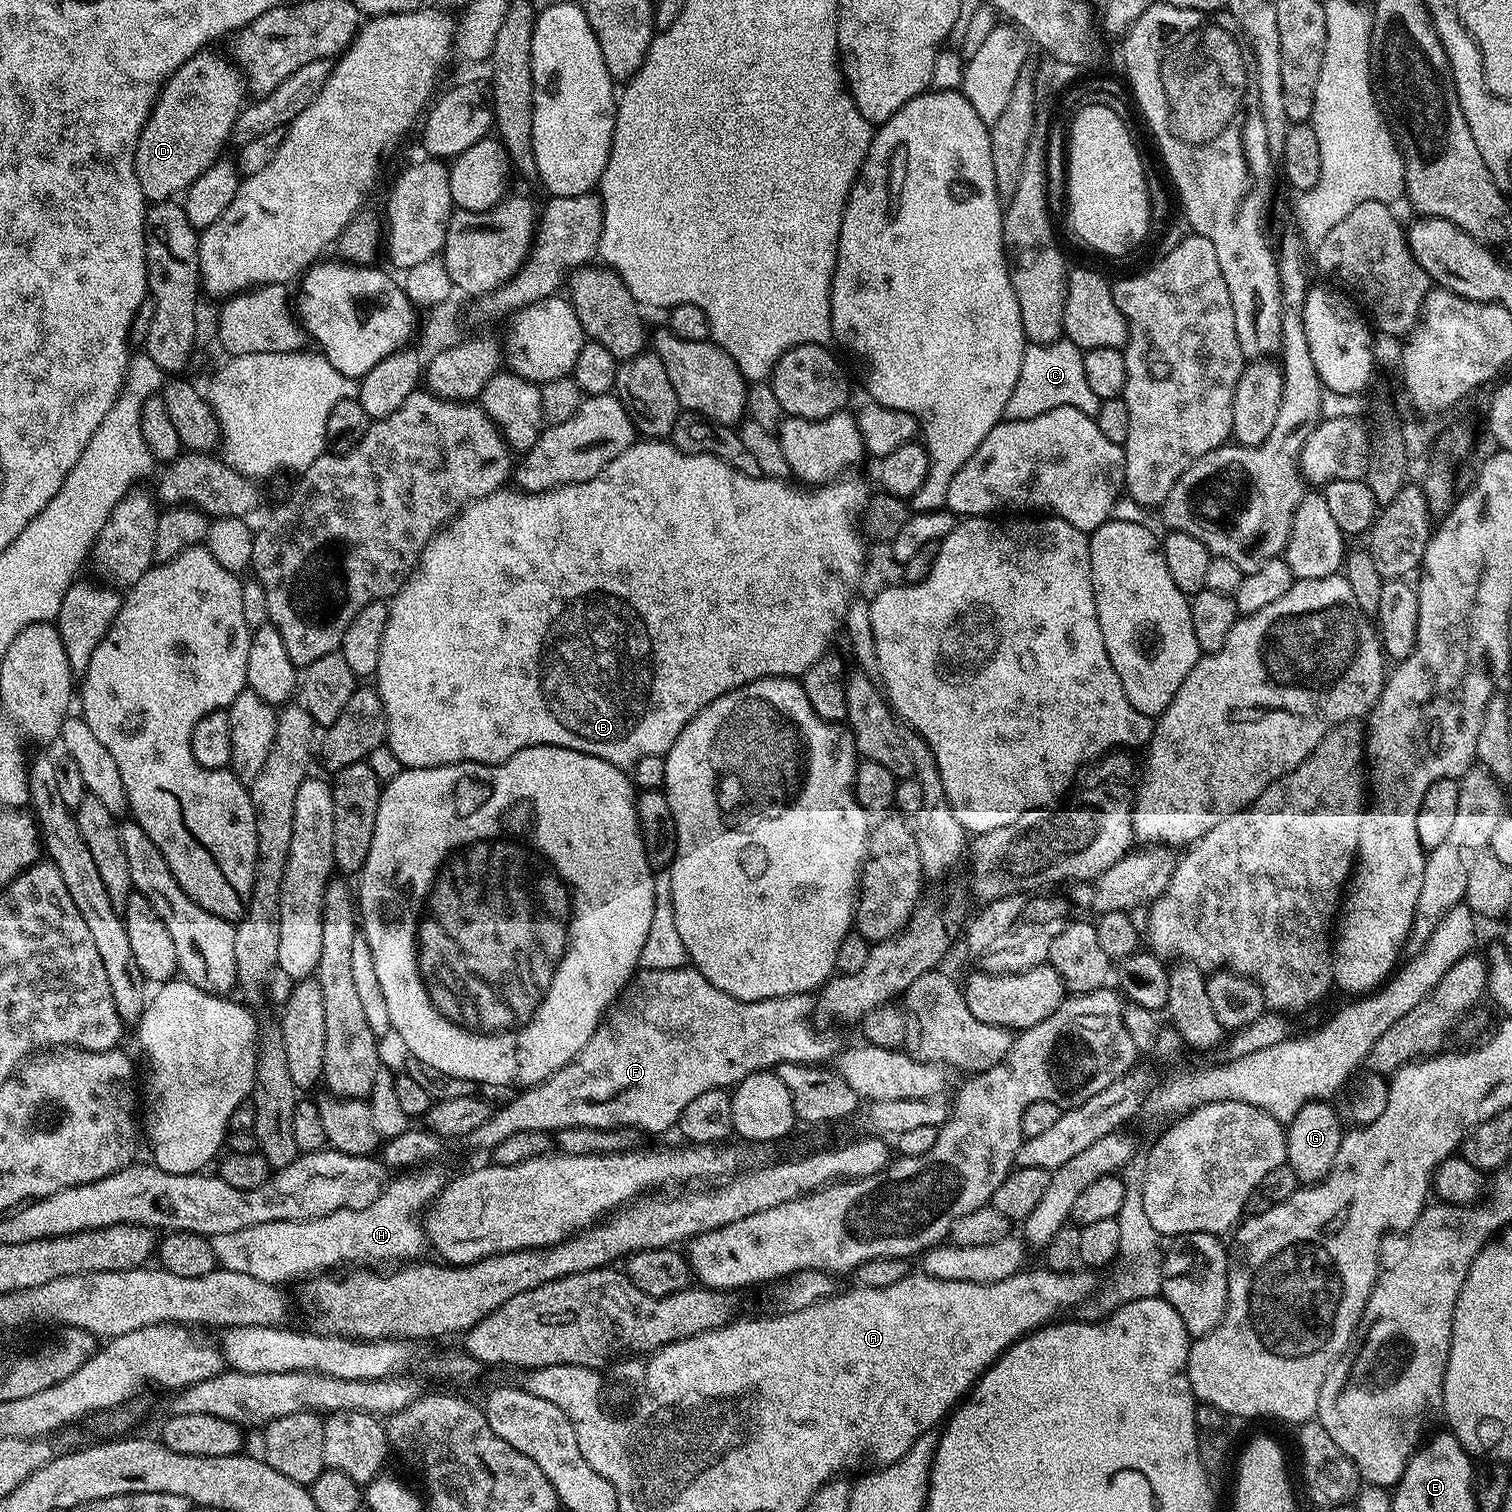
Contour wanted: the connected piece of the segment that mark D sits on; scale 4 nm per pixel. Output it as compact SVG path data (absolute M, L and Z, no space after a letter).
M205 50L198 54L194 54L171 76L171 78L169 78L167 82L164 83L164 88L160 92L160 97L156 100L156 104L152 108L152 114L148 117L146 126L138 138L138 146L136 147L136 173L138 174L138 182L144 191L145 201L159 202L161 200L171 200L187 192L189 186L198 179L210 165L221 159L223 152L220 151L223 150L224 143L226 143L227 140L230 140L230 137L232 136L232 127L236 124L238 114L246 107L246 99L244 100L244 96L247 97L249 95L249 90L244 79L244 74L240 70L240 65L235 62L229 62L227 59L224 61L218 53L212 51L216 50Z

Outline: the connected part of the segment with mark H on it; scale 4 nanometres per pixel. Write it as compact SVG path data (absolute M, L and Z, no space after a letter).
M408 1170L397 1178L389 1179L384 1193L370 1206L362 1210L343 1208L316 1220L287 1220L286 1222L262 1222L258 1226L246 1226L244 1230L234 1230L232 1234L218 1234L211 1237L212 1249L217 1265L238 1274L250 1274L267 1284L287 1285L287 1280L300 1280L315 1277L317 1274L336 1270L339 1264L344 1266L384 1266L397 1262L416 1262L421 1259L426 1248L426 1233L422 1223L422 1213L440 1194L446 1184L445 1177L426 1170Z

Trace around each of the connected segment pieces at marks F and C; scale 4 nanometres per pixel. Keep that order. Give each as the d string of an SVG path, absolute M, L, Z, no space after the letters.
M685 966L674 970L650 970L645 968L637 971L636 975L628 981L619 997L612 1001L611 1008L604 1013L599 1026L594 1030L590 1042L582 1046L582 1050L566 1066L562 1066L550 1078L546 1078L540 1084L533 1084L531 1088L526 1088L515 1093L516 1096L509 1104L497 1107L492 1116L478 1130L474 1130L469 1136L463 1137L462 1144L468 1148L484 1148L491 1150L498 1146L505 1138L510 1138L510 1134L518 1134L521 1130L542 1130L549 1134L565 1130L567 1127L592 1127L601 1129L629 1130L637 1128L640 1132L664 1132L667 1128L675 1129L680 1123L682 1110L686 1110L693 1098L698 1098L698 1094L706 1094L706 1090L723 1088L731 1090L755 1072L775 1069L778 1064L815 1064L828 1062L841 1051L842 1044L839 1044L832 1036L827 1036L824 1032L816 1032L812 1025L811 1016L814 1016L814 1000L811 995L801 994L798 996L783 996L782 998L770 998L769 1000L759 1000L758 1002L746 1002L718 990L698 971L697 968Z
M1066 338L1052 344L1028 344L1022 354L1022 370L1014 385L1014 394L1010 394L1010 402L1006 402L1004 420L1038 418L1038 414L1046 414L1046 410L1054 410L1058 406L1074 406L1088 416L1095 417L1102 401L1086 383L1083 361L1082 349Z

